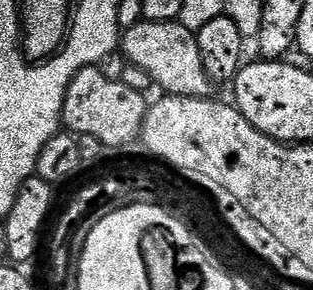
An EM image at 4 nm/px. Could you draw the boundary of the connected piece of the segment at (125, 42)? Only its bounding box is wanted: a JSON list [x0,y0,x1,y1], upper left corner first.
[121,21,213,98]

